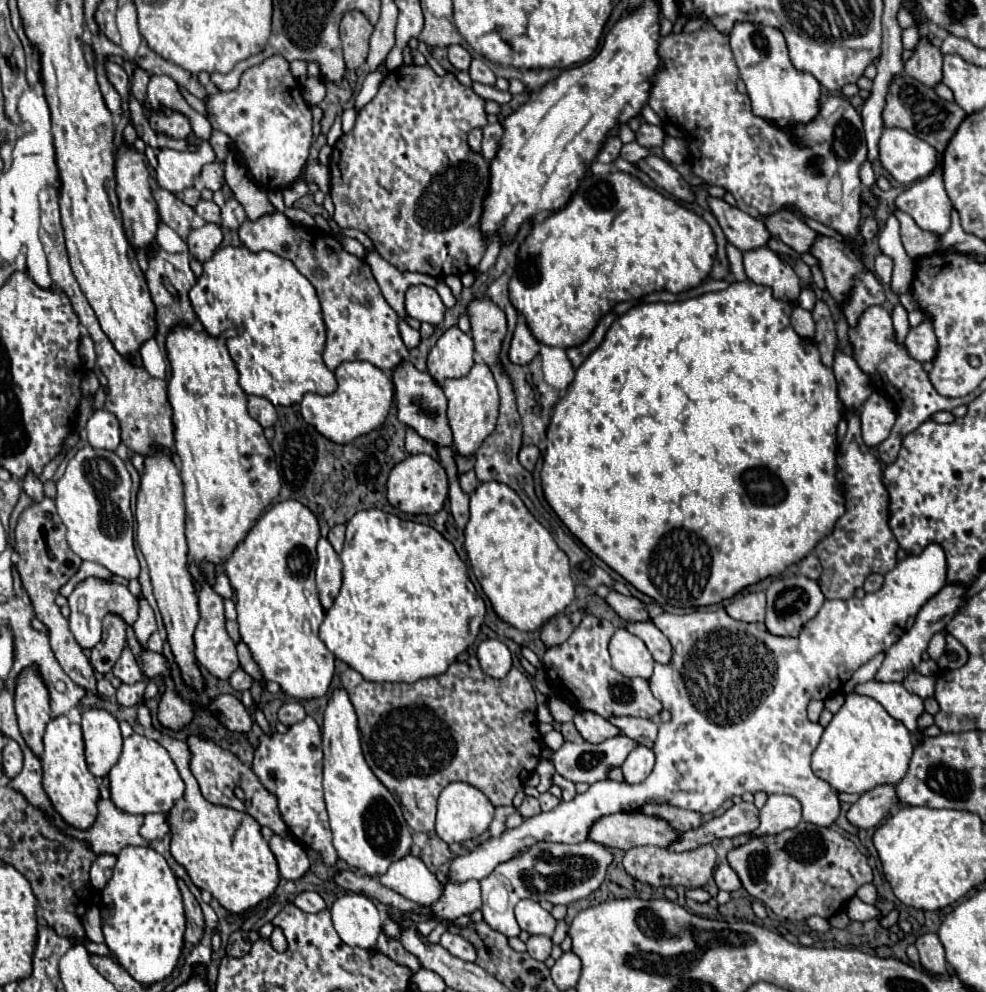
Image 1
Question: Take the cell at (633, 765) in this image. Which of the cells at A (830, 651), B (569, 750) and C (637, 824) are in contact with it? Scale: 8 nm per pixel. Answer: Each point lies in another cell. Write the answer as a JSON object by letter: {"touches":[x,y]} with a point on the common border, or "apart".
{"A":{"touches":[648,774]},"B":{"touches":[628,755]},"C":"apart"}

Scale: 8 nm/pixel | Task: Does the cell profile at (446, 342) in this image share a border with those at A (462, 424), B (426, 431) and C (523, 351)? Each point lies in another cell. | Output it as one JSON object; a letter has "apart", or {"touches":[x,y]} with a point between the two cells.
{"A":{"touches":[460,377]},"B":{"touches":[432,378]},"C":"apart"}

